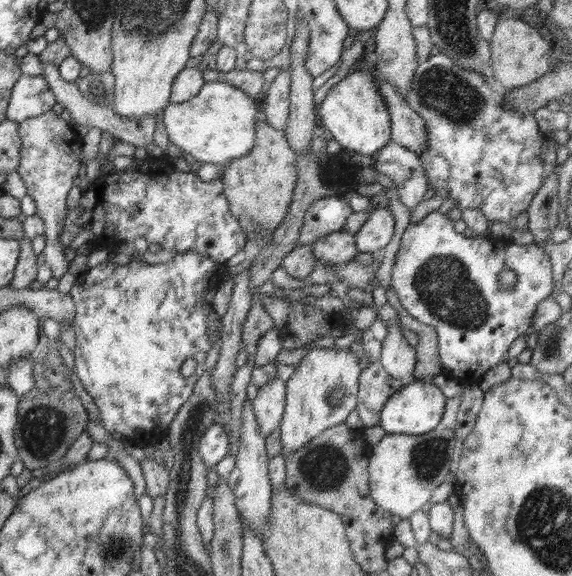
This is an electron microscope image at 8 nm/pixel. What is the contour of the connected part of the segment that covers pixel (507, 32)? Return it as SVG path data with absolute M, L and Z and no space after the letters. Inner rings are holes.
M498 17L490 42L492 55L490 65L493 69L493 77L502 84L506 91L529 86L553 69L554 66L549 58L553 48L553 41L545 32L537 32L535 28L521 19Z

